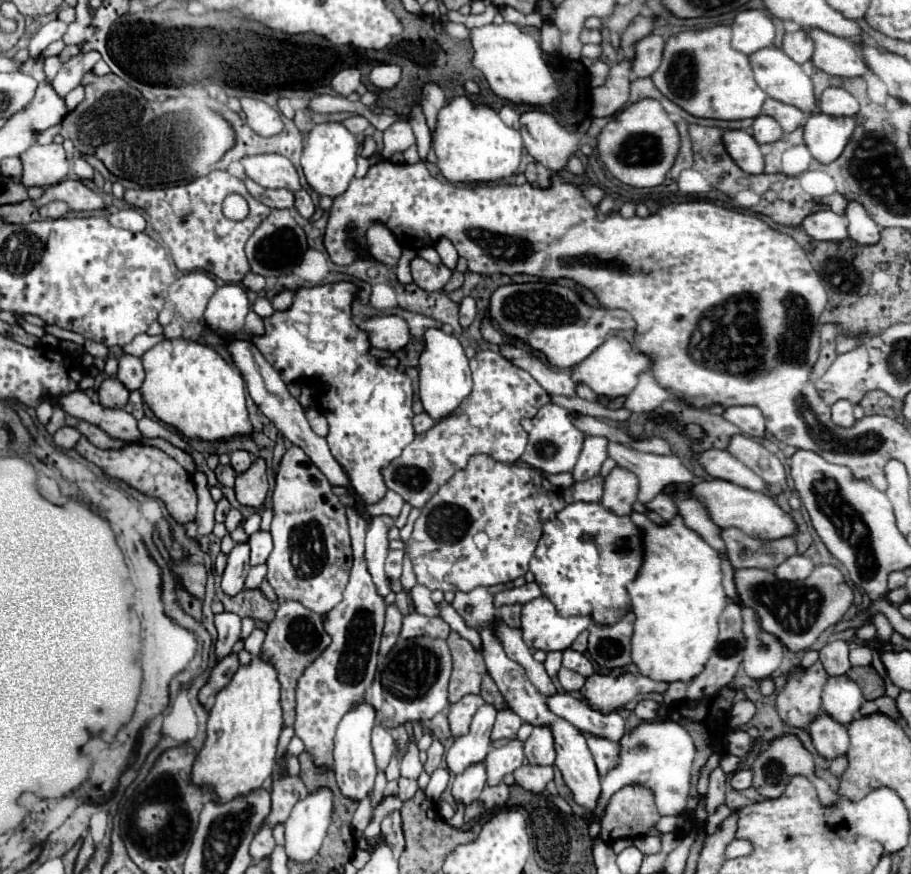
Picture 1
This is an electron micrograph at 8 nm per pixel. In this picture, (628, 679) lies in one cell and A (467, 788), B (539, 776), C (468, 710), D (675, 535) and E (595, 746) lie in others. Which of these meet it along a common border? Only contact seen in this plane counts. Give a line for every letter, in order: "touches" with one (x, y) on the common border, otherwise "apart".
A: apart
B: apart
C: apart
D: touches (647, 676)
E: apart

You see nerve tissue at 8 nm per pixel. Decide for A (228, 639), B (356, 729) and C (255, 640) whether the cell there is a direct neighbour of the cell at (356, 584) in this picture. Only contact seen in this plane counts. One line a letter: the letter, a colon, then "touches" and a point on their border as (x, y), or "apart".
A: apart
B: touches (336, 728)
C: apart

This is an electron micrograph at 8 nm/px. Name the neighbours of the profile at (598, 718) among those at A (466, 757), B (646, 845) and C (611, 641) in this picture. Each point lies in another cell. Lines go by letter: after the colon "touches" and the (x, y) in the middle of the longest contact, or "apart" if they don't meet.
A: apart
B: apart
C: apart

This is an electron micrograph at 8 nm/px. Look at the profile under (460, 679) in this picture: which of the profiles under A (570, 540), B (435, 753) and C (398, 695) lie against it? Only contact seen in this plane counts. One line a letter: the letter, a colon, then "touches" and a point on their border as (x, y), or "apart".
A: apart
B: apart
C: touches (451, 671)

